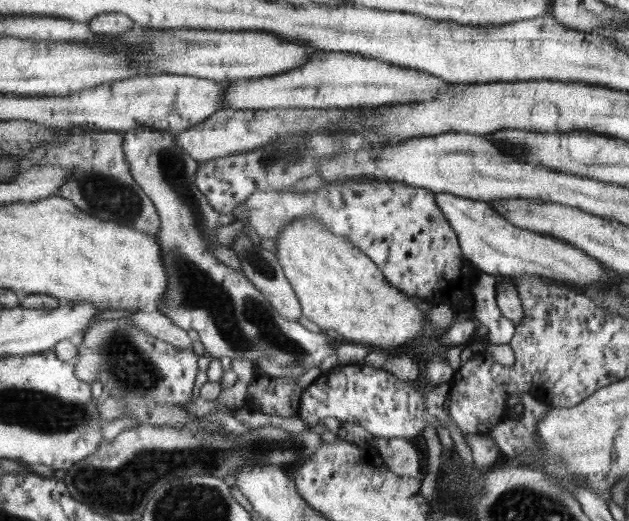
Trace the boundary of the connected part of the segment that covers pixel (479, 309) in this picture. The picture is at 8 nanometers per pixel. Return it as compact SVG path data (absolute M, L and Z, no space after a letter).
M480 271L473 274L470 292L475 307L473 317L488 328L485 342L492 345L509 344L515 333L515 325L506 319L496 303L495 283L497 277Z

